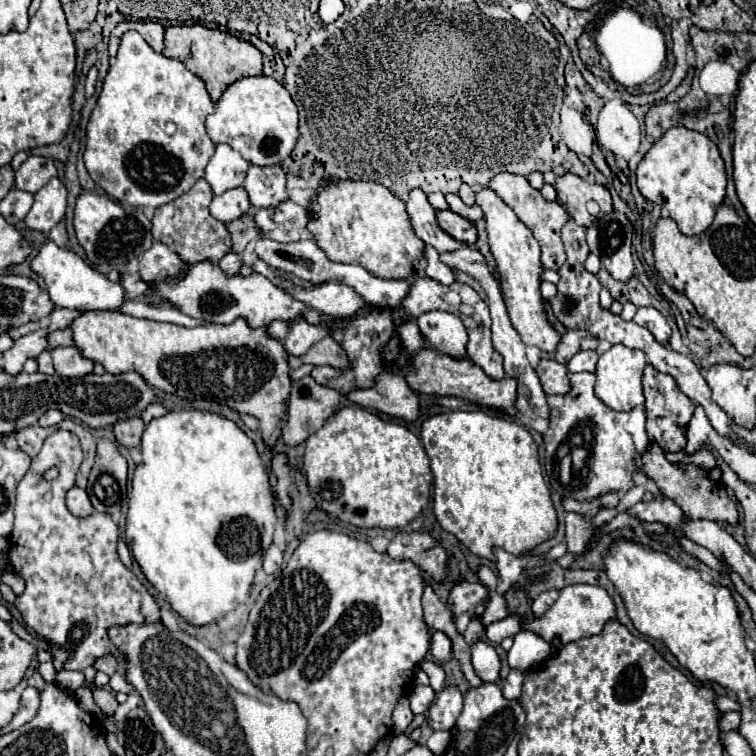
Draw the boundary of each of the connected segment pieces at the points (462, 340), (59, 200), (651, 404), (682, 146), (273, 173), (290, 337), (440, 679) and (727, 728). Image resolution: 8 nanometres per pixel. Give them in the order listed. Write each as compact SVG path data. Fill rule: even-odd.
M425 312L417 318L419 332L429 346L443 350L443 354L465 356L467 332L457 314L451 312Z
M51 178L35 194L35 202L25 216L25 224L31 230L49 234L49 230L65 216L65 208L67 208L67 190L59 178Z
M647 364L643 374L643 392L645 392L645 410L647 410L647 434L651 440L655 440L665 452L677 452L685 448L685 430L687 422L691 420L691 414L695 410L695 404L679 390L673 376L657 372L651 364Z
M671 128L639 162L637 186L649 202L669 210L685 236L695 236L711 226L717 208L723 204L727 174L715 142L695 130Z
M249 166L243 188L249 194L253 208L277 206L287 200L285 188L285 172L281 166Z
M297 316L289 322L289 332L285 336L285 350L293 356L303 356L311 342L319 342L319 338L331 334L327 324L309 324L303 316Z
M423 660L417 668L421 668L430 679L430 686L437 693L444 688L446 673L443 672L443 668L439 664L435 664L431 660Z
M725 712L725 714L721 714L719 728L721 728L721 732L731 732L731 730L739 728L739 722L741 722L741 716L737 712Z

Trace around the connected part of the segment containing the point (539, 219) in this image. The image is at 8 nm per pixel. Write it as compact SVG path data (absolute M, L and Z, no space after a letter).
M501 172L489 182L489 186L491 186L491 190L495 190L503 198L503 202L507 202L515 210L519 220L533 230L533 236L537 238L537 242L541 246L541 264L543 264L543 268L559 270L561 264L565 262L565 250L563 250L563 242L561 242L561 228L569 220L569 214L565 212L565 208L559 202L545 200L539 190L531 188L531 184L527 182L525 176Z

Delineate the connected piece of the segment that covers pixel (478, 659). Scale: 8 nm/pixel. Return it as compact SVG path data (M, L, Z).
M477 640L473 646L473 670L483 682L497 682L499 680L499 670L501 670L501 660L495 652L495 648L487 642Z

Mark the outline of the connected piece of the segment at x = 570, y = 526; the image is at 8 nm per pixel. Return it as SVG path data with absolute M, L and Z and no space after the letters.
M575 512L567 514L565 524L567 524L565 542L569 552L577 552L577 554L585 552L585 544L595 534L595 528L581 514L575 514Z

